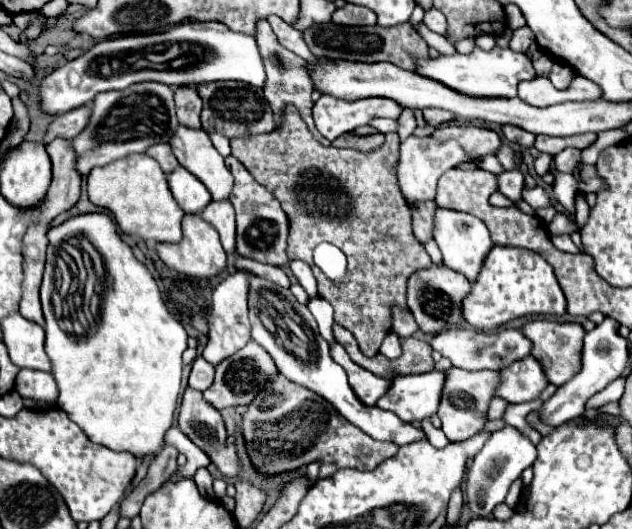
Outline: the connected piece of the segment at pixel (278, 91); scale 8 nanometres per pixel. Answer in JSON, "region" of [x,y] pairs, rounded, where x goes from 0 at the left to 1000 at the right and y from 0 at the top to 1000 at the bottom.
{"region":[[[421,36],[405,40],[405,74],[408,74],[408,89],[411,89],[411,100],[415,100],[415,112],[418,112],[418,127],[421,127],[418,180],[421,180],[424,195],[427,195],[427,202],[430,202],[430,210],[434,210],[434,229],[437,229],[437,236],[443,236],[443,221],[446,221],[449,198],[459,195],[459,198],[465,198],[465,202],[475,210],[475,217],[478,217],[478,225],[484,229],[491,251],[494,251],[509,274],[522,274],[522,267],[519,267],[516,259],[509,259],[509,255],[503,251],[503,244],[497,240],[497,225],[494,225],[494,202],[497,202],[494,172],[497,172],[497,168],[494,168],[494,149],[491,149],[491,138],[487,138],[487,130],[484,130],[484,119],[478,119],[481,112],[475,112],[472,104],[465,104],[462,96],[449,93],[449,89],[440,81],[440,74],[437,74],[437,66],[434,66],[434,59],[430,59],[430,51],[424,47]]]}

